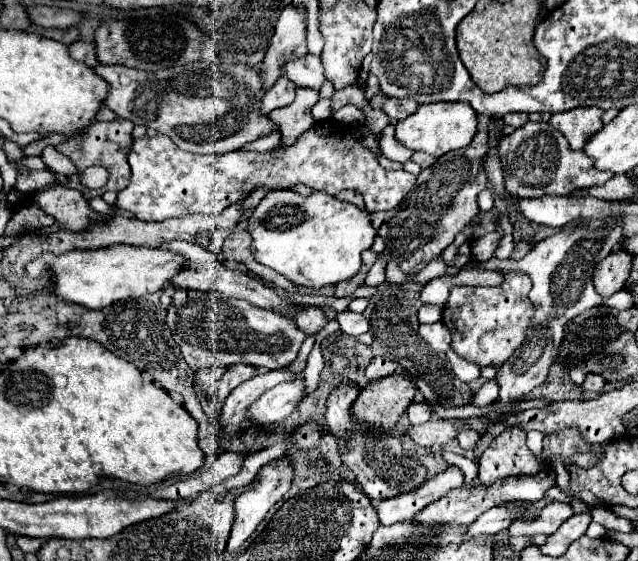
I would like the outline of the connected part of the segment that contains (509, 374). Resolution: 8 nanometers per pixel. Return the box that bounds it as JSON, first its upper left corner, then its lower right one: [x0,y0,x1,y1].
[477,219,621,403]

